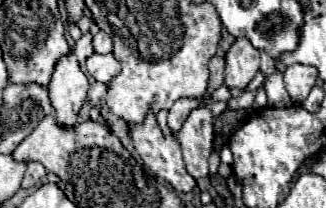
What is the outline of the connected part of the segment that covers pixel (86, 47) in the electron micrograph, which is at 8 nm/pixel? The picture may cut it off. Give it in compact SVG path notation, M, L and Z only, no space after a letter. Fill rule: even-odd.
M85 33L77 43L75 49L59 59L53 79L49 83L49 99L55 109L55 121L61 127L75 127L79 119L79 111L87 101L87 77L79 69L79 57L93 55L91 33Z

